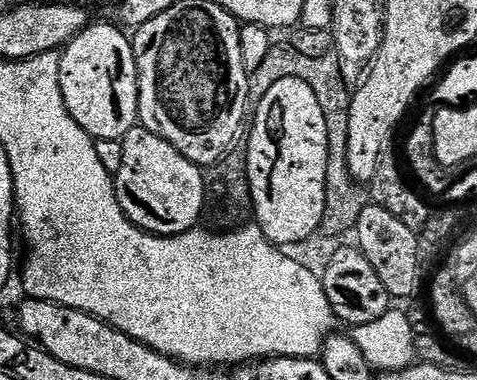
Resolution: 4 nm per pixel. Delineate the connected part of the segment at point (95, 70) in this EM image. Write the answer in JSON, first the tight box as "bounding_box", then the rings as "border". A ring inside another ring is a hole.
{"bounding_box":[60,23,138,141],"border":[[[96,23],[79,32],[60,52],[61,92],[70,117],[94,140],[120,141],[138,122],[137,62],[130,36],[120,26]]]}

